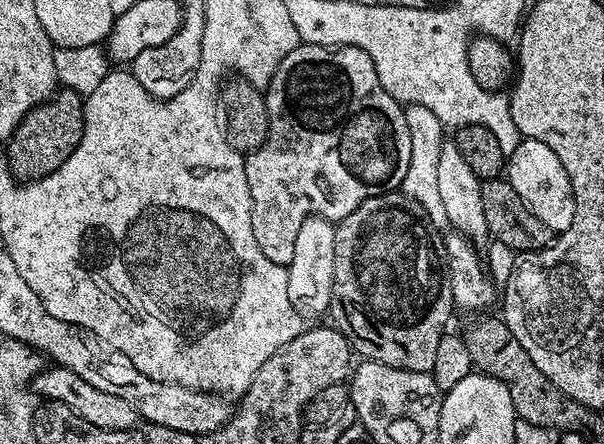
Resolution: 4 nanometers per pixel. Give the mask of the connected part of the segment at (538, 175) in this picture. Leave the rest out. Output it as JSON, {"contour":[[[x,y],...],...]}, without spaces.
{"contour":[[[523,138],[516,152],[512,152],[505,159],[504,177],[516,190],[528,212],[546,224],[550,230],[561,232],[568,228],[568,224],[572,224],[572,212],[576,212],[572,196],[572,180],[568,180],[564,164],[560,164],[556,152],[552,152],[548,144],[540,144],[540,140]]]}

